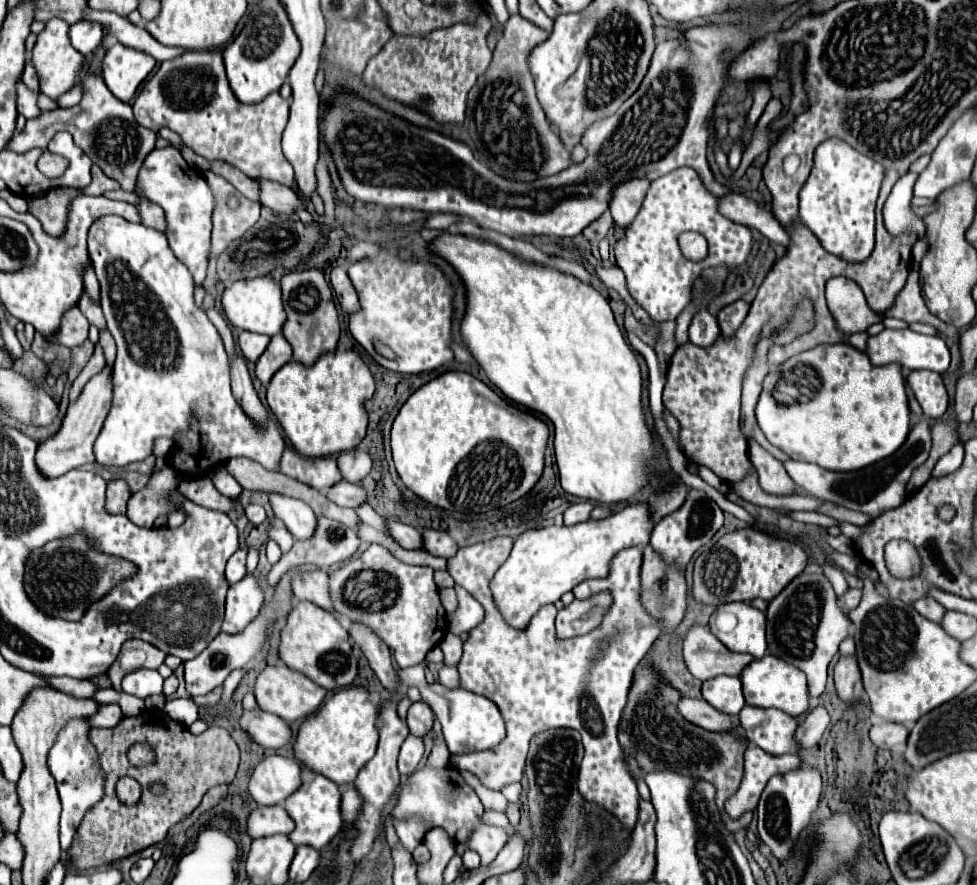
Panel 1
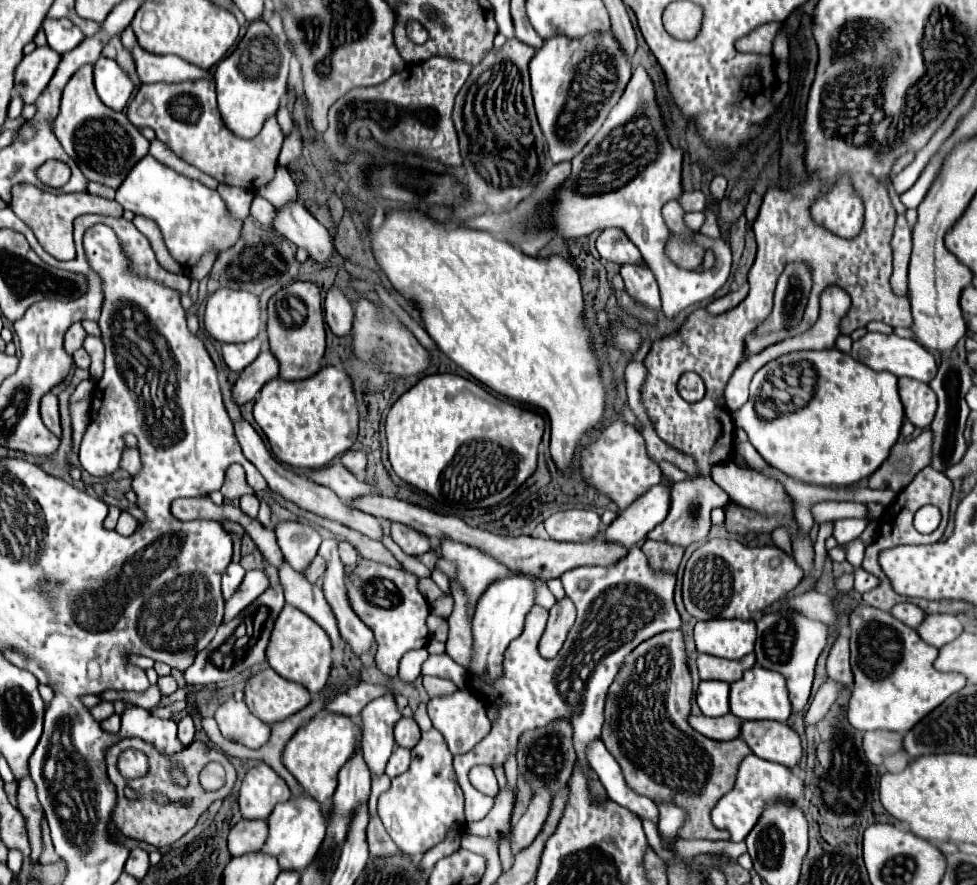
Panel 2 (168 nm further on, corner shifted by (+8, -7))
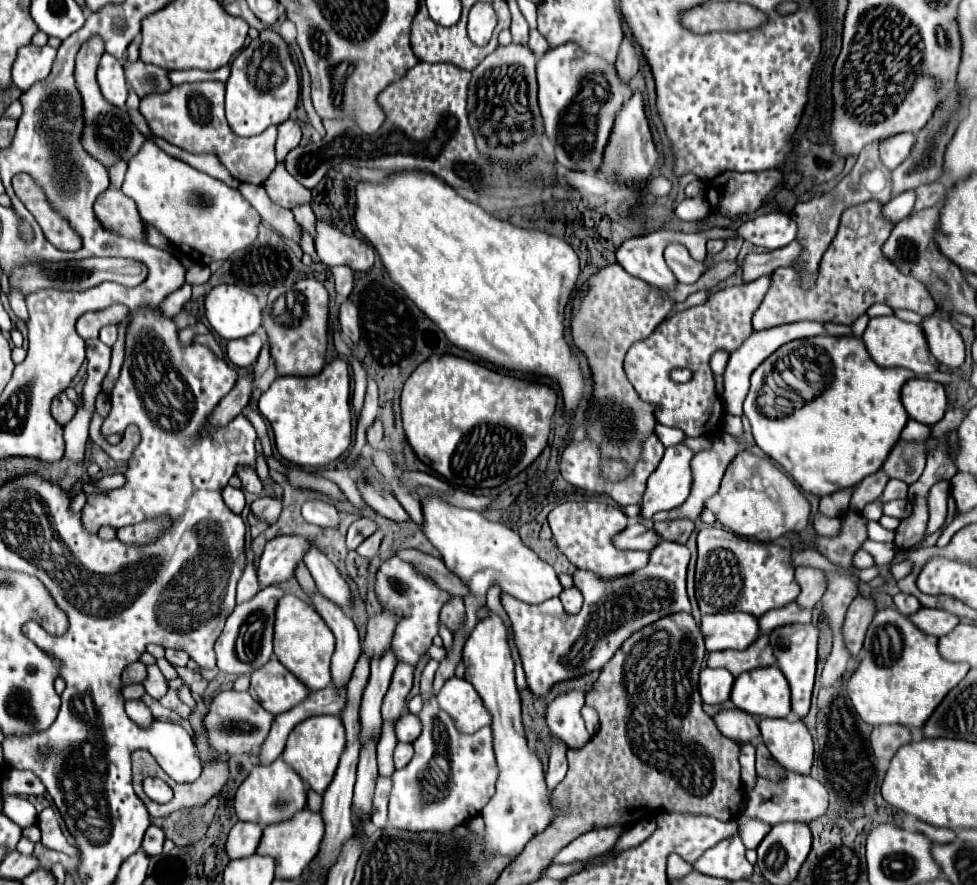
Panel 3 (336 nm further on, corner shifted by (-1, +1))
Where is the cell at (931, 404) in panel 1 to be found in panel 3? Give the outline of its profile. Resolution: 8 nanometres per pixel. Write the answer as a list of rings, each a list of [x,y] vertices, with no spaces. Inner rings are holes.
[[[909,379],[901,391],[903,405],[911,419],[923,425],[935,425],[947,409],[947,397],[941,383],[931,379]]]

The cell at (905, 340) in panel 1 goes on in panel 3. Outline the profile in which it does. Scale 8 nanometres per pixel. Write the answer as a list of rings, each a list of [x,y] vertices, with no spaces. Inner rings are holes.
[[[895,315],[871,319],[861,339],[863,339],[865,349],[871,355],[871,359],[881,367],[905,367],[917,375],[931,375],[931,373],[939,371],[939,361],[931,355],[919,325],[905,323],[905,321],[897,319]]]

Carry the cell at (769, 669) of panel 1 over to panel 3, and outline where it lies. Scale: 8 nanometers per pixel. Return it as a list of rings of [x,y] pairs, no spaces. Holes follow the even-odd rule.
[[[775,665],[739,675],[731,701],[737,709],[759,717],[787,717],[791,713],[789,683]]]

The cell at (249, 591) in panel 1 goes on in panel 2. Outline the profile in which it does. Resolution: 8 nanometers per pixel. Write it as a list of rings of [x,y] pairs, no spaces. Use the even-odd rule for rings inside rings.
[[[260,569],[248,571],[242,585],[238,587],[238,591],[234,593],[232,599],[226,601],[226,613],[224,613],[224,621],[234,619],[244,607],[248,607],[260,593],[264,593],[268,589],[270,581],[266,577],[266,573],[262,573]]]

